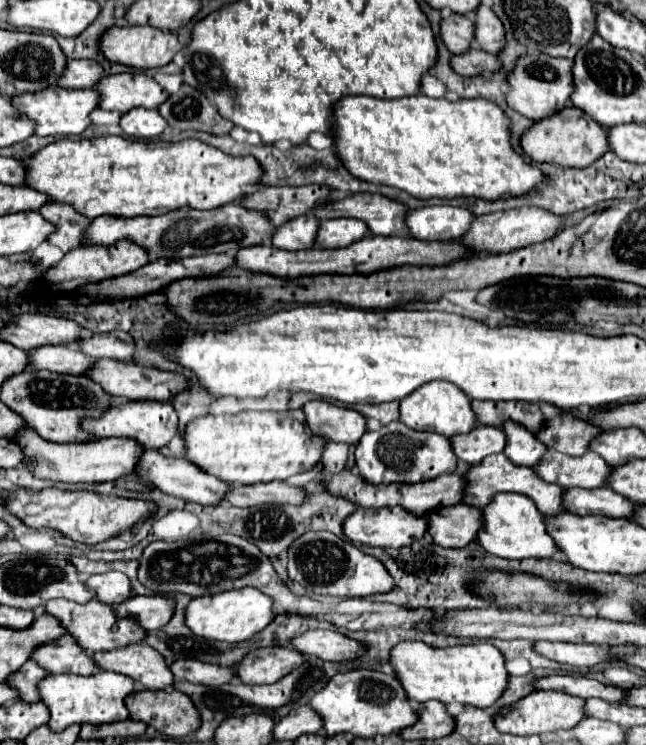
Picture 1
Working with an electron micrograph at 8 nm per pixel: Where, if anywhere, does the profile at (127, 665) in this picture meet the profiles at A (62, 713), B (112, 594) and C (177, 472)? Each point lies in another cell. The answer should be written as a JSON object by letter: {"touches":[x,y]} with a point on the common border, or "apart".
{"A":{"touches":[122,674]},"B":"apart","C":"apart"}

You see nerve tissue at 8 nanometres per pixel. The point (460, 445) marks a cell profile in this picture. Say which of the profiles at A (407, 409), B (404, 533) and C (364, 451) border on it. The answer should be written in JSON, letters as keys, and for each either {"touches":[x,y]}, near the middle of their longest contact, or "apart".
{"A":{"touches":[463,433]},"B":"apart","C":{"touches":[453,450]}}

